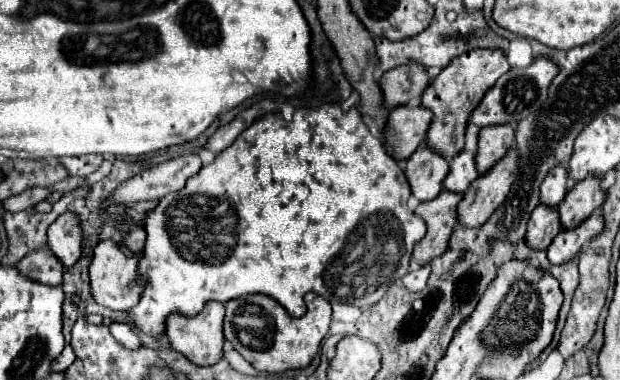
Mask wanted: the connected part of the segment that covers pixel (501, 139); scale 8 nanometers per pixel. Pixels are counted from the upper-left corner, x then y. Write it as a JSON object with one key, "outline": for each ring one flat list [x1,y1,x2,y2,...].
{"outline":[[510,123,482,127,478,133,478,173,486,173,498,159,502,159,514,147,514,127]]}

